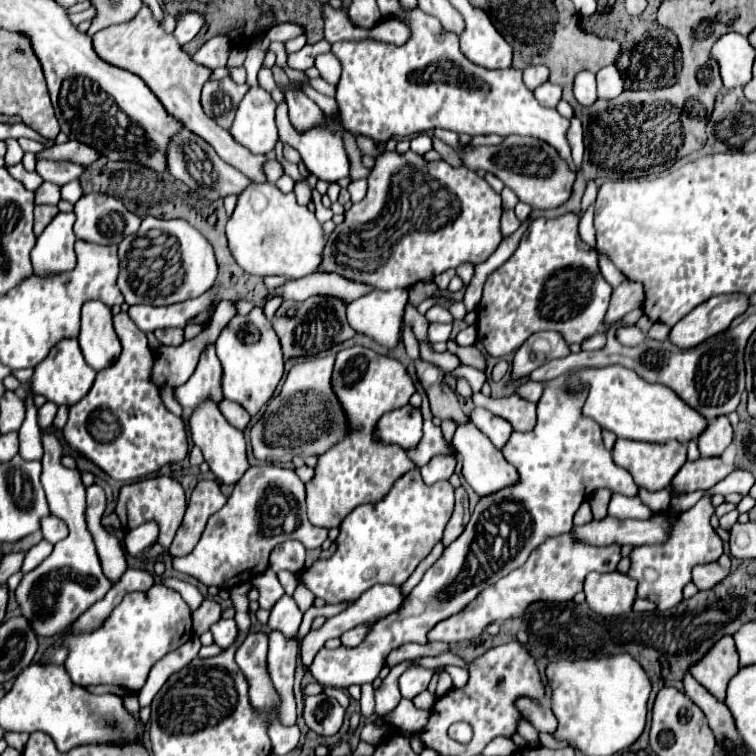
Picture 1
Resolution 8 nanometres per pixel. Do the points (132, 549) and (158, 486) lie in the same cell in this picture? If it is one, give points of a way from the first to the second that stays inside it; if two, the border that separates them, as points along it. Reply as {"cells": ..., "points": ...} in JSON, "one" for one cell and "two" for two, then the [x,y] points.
{"cells":"two","points":[[125,531],[138,528],[138,526],[142,526],[142,524],[145,524],[146,522],[157,522],[159,534],[156,543]]}

